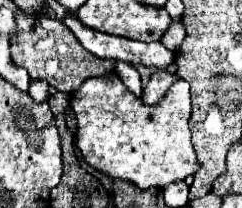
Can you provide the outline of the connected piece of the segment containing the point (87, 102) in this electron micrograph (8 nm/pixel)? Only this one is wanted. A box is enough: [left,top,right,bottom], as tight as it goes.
[70,73,200,189]

